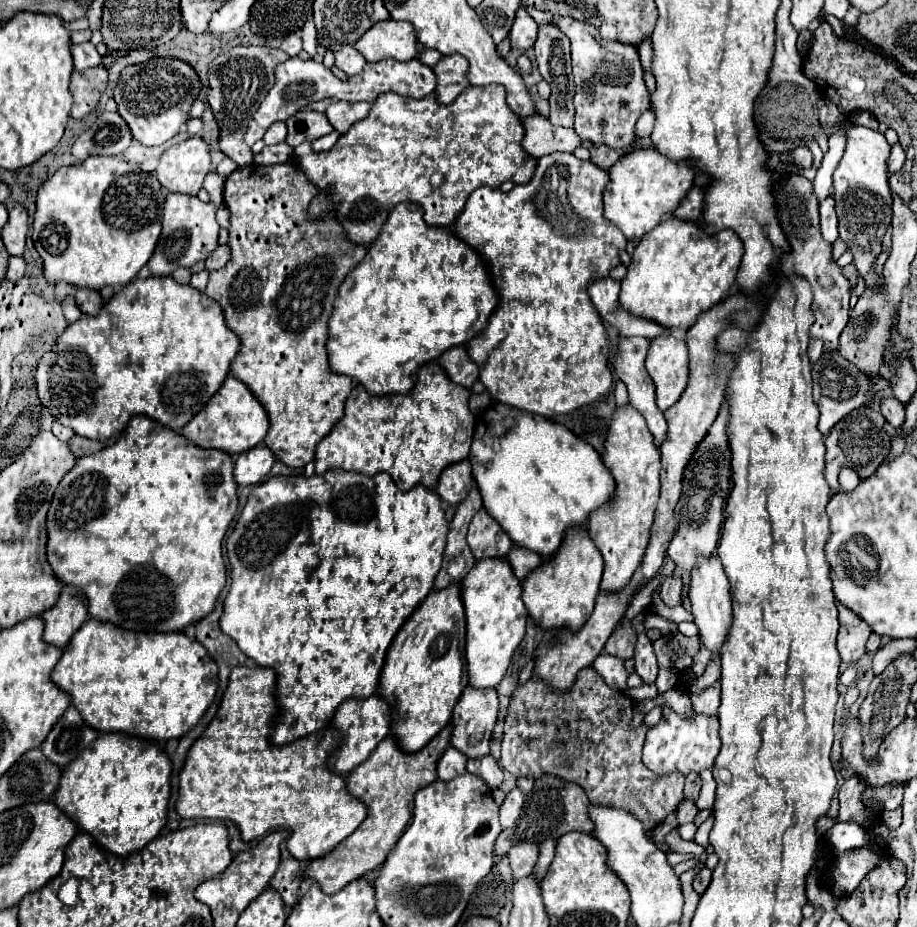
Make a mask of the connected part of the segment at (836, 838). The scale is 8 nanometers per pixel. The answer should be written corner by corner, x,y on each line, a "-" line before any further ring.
836,823
832,829
826,831
824,837
830,841
830,845
836,851
856,849
856,847
864,847
870,843
868,833
856,823

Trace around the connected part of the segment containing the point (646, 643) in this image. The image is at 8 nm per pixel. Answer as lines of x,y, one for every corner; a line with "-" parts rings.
640,612
640,615
634,619
634,629
638,633
638,643
634,647
634,667
642,683
650,685
658,677
658,663
656,663
656,653
652,649
652,641
646,637
646,629
642,627
642,619
646,613

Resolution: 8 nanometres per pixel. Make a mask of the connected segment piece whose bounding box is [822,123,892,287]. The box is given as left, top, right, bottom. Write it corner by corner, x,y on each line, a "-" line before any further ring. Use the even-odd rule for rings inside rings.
832,123
822,125
822,131
830,137
838,129
844,129
846,133
846,149
844,155
834,171
834,189
832,197
836,201
836,215
838,215
838,229
840,239
846,243
848,251
854,257
854,265
858,273
864,279
866,287
882,285
882,273
874,273
872,265
882,253
882,237
886,229
890,227
890,185
888,185
888,171
886,171
886,159
890,155
890,145
886,143
884,135
878,131
872,131
862,125
844,125
844,123

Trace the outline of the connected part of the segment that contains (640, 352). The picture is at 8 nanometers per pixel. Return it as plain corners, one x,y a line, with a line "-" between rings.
622,337
618,341
618,347
616,347
610,363
612,363
618,379
624,381
624,385
628,389
630,403
644,415
646,425
652,431
656,445
660,445
662,443
662,437
666,437
666,419
664,419
662,411
658,409
658,405
654,401
654,383
650,381
650,375
646,373
646,367
644,367
646,353
648,353
648,339
642,339
642,337

